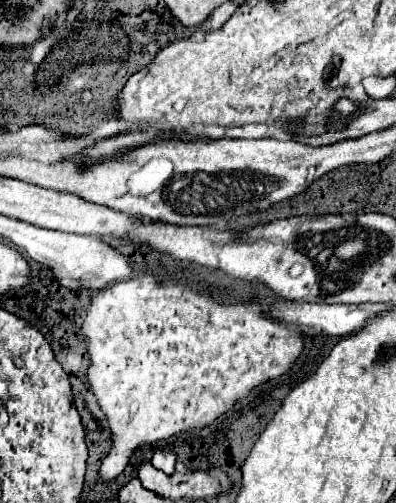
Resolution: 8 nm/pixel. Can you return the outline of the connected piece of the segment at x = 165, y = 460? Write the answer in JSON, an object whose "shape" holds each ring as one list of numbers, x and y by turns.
{"shape":[[156,449,154,455,152,455,152,459,150,459,150,463,156,469,164,471,166,475,172,475,174,473,174,461,176,461,176,457,170,451,164,451,164,449]]}

